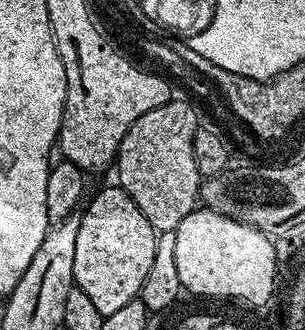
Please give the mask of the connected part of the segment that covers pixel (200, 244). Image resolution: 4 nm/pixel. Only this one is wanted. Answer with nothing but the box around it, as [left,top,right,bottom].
[174,208,280,305]

